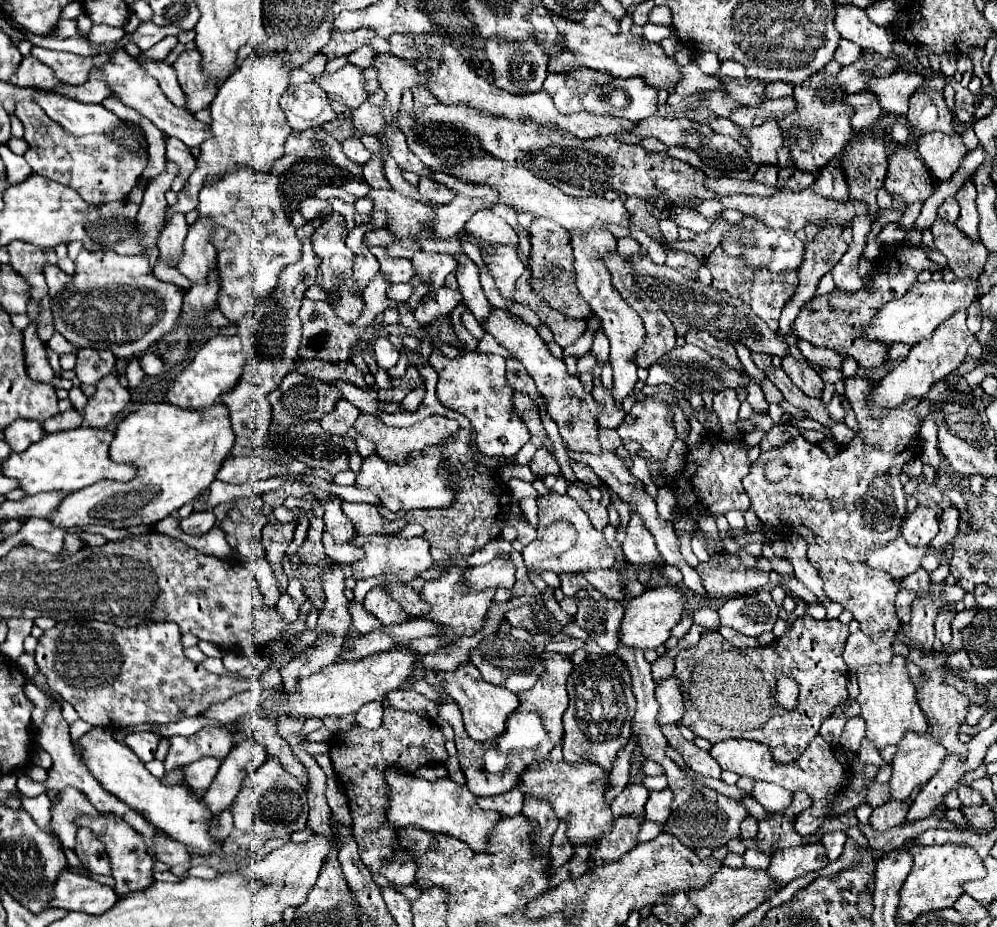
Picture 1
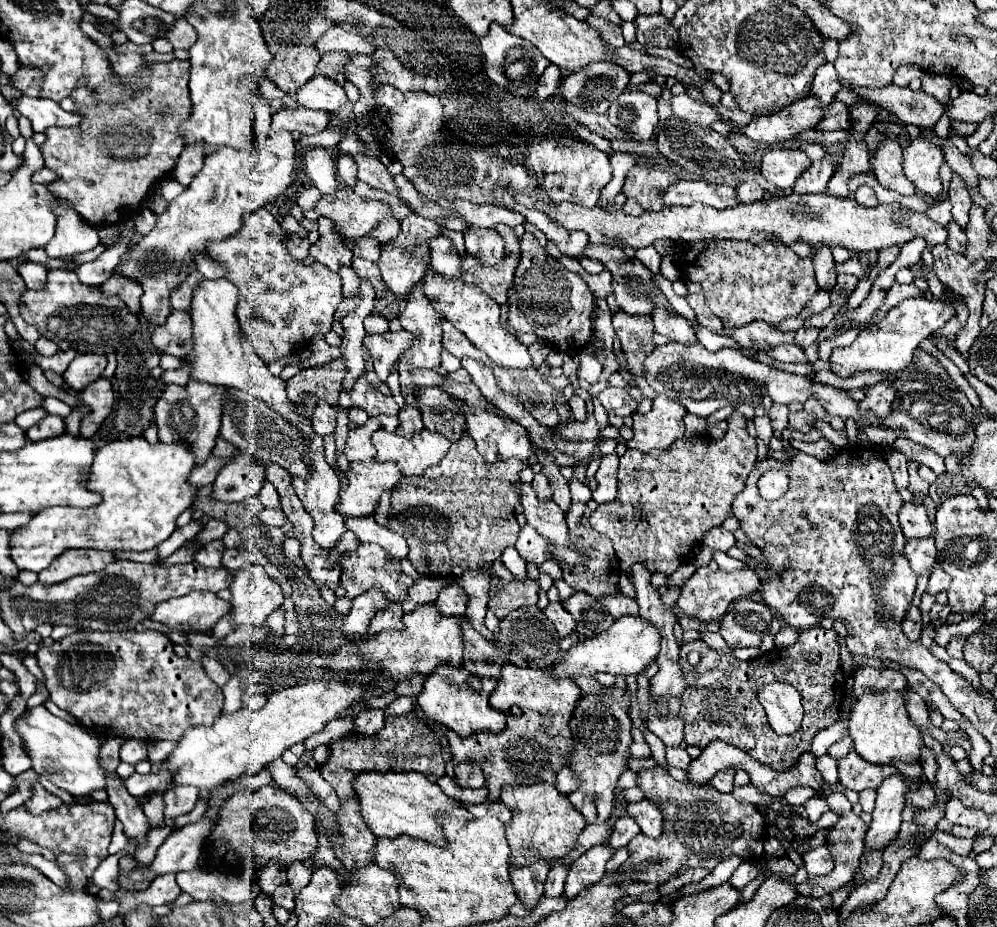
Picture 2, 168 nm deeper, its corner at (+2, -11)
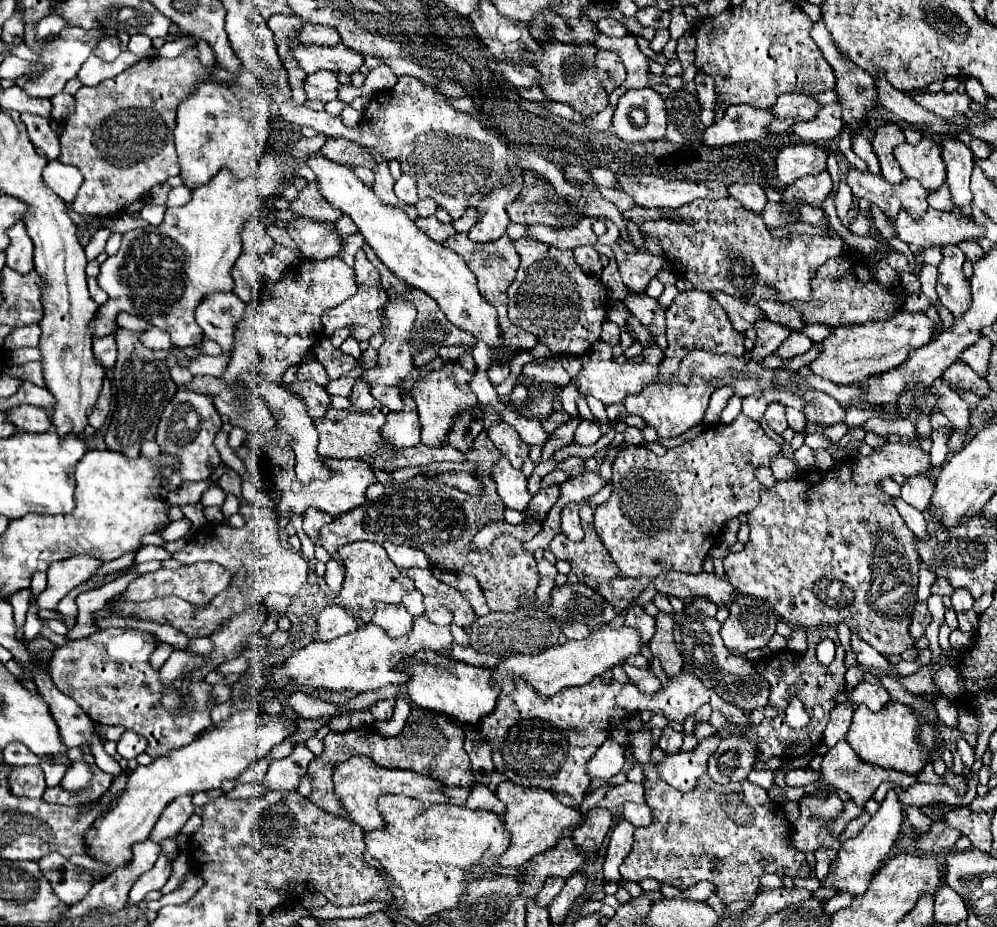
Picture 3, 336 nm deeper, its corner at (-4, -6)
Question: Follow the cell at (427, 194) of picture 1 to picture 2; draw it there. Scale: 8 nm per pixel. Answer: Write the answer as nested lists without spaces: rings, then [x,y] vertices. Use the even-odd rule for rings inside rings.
[[[363,154],[353,156],[353,158],[355,158],[357,166],[359,166],[357,178],[359,178],[361,182],[367,182],[369,186],[373,186],[373,188],[377,188],[377,190],[383,190],[383,192],[387,192],[387,194],[399,196],[393,178],[389,176],[385,164],[383,164],[379,158],[375,158],[375,156],[363,156]]]

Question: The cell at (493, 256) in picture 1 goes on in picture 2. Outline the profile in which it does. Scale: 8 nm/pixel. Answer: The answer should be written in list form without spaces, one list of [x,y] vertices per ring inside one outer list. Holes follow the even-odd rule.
[[[469,226],[465,232],[465,248],[471,258],[479,262],[479,266],[499,266],[505,260],[505,242],[503,238],[493,230]]]

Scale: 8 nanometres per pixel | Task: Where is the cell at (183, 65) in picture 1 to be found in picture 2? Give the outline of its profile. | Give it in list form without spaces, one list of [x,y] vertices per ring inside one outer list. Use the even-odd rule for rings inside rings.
[[[173,60],[167,64],[149,64],[151,74],[143,74],[141,82],[121,78],[121,84],[131,88],[135,94],[131,100],[109,106],[97,102],[89,92],[89,88],[75,88],[71,98],[85,108],[83,124],[75,128],[47,128],[45,130],[45,144],[41,146],[41,154],[45,166],[57,174],[57,180],[47,184],[49,192],[55,194],[59,200],[71,204],[75,212],[93,226],[113,224],[123,220],[121,214],[135,214],[143,200],[147,198],[151,184],[167,176],[173,170],[181,150],[185,148],[183,136],[179,136],[179,124],[191,116],[191,98],[189,98],[189,62],[187,60]]]

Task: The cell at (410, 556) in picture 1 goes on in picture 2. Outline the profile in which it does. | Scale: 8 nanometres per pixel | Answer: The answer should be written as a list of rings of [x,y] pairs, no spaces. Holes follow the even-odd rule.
[[[359,544],[357,550],[345,552],[341,556],[341,568],[343,568],[341,586],[345,588],[345,596],[351,598],[351,600],[355,596],[367,592],[369,588],[377,586],[391,602],[401,602],[401,600],[407,598],[407,590],[415,582],[411,576],[407,576],[401,570],[401,560],[389,556],[379,544]]]

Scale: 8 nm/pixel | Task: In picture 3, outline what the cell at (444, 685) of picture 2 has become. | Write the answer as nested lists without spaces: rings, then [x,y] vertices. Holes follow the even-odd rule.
[[[425,651],[417,653],[403,661],[399,671],[409,673],[407,681],[407,695],[409,699],[427,711],[437,711],[449,715],[451,719],[467,725],[475,725],[481,717],[489,715],[495,709],[499,691],[491,685],[491,673],[485,667],[473,667],[455,659],[449,659],[443,653]]]

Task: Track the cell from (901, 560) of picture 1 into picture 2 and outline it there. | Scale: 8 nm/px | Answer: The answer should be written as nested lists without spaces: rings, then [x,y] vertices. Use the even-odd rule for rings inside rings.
[[[923,538],[923,540],[911,540],[903,548],[903,556],[909,560],[911,570],[919,576],[923,572],[929,572],[935,566],[937,560],[937,548],[933,538]]]

